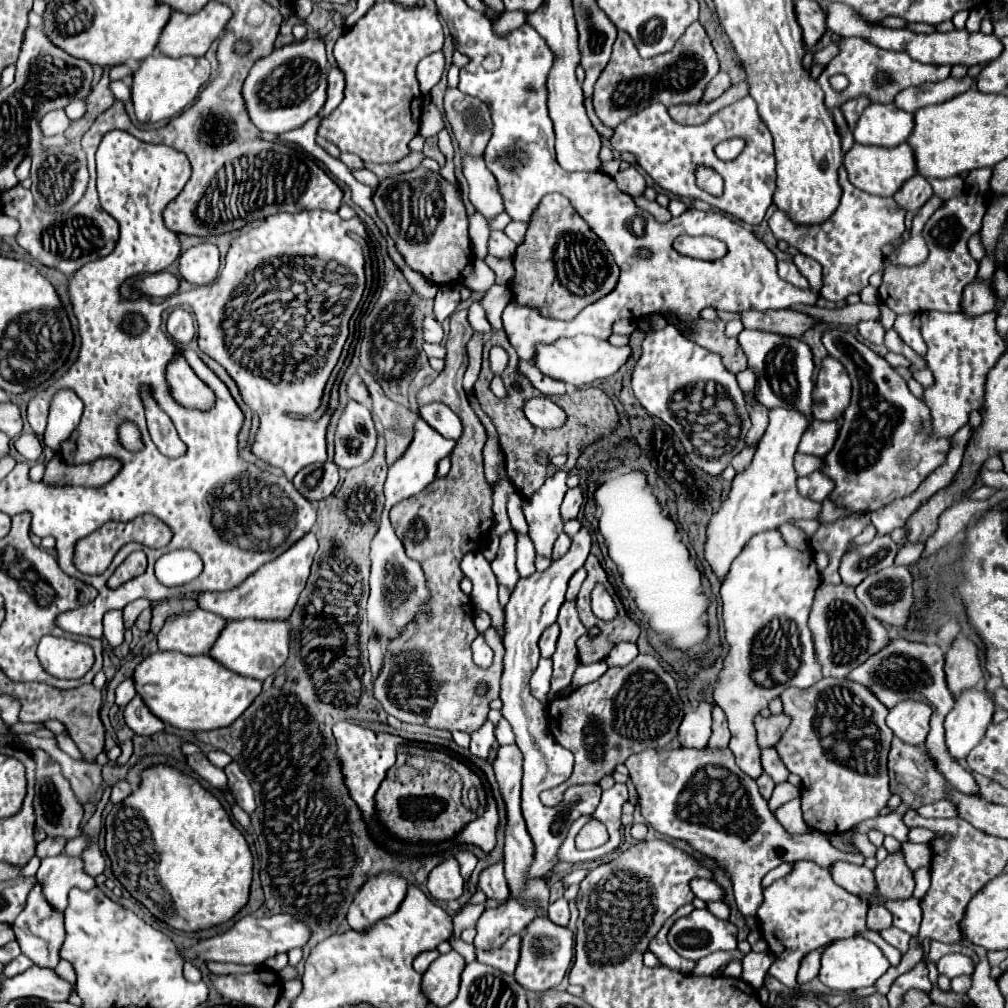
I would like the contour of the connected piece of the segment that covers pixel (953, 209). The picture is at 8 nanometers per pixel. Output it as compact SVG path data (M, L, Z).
M961 192L949 200L945 200L933 216L927 220L923 238L929 246L929 258L925 264L913 268L889 268L883 276L883 284L879 286L881 300L895 314L909 312L959 312L961 310L961 292L965 284L973 282L979 270L979 264L971 258L967 250L967 242L973 234L981 230L981 220L987 210L987 200L981 194Z

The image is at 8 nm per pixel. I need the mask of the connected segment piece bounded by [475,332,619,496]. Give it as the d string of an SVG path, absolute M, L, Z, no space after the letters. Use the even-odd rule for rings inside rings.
M493 332L491 338L487 338L485 346L483 346L483 368L481 368L481 374L479 374L479 380L475 384L475 396L483 408L483 412L491 418L493 426L497 428L499 432L499 442L501 442L501 450L505 454L505 466L507 466L507 472L509 472L509 478L513 480L513 486L517 488L517 494L519 496L531 496L537 488L541 488L541 484L547 480L547 466L541 466L535 462L535 452L537 450L545 450L551 456L557 456L557 454L565 454L567 456L567 462L561 466L565 472L569 472L573 466L575 466L575 460L579 458L579 452L593 440L597 440L599 436L611 432L615 426L617 426L617 410L611 402L611 398L599 390L599 388L577 388L577 390L569 390L567 394L559 396L559 406L565 410L567 414L567 420L561 428L555 428L555 430L539 430L535 428L523 414L523 404L533 398L533 396L539 396L539 390L535 390L527 380L521 382L515 372L513 372L513 364L517 362L517 352L511 352L511 344L505 336L505 332ZM493 346L501 346L507 350L509 354L509 364L507 368L503 370L501 378L503 378L503 384L509 392L509 398L505 400L499 400L493 396L493 392L489 390L489 382L493 380L493 370L489 366L489 350ZM515 384L521 386L521 390L515 388Z

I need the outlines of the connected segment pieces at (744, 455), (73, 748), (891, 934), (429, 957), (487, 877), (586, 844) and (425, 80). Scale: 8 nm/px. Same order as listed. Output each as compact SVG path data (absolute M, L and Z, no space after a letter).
M745 448L743 452L739 452L739 454L733 458L733 462L731 462L731 464L733 464L733 468L737 470L737 474L739 474L739 472L743 472L743 470L749 466L749 462L753 460L753 454L755 454L755 450L753 450L753 448Z
M61 734L61 736L57 736L57 742L59 742L59 746L61 746L61 750L63 752L67 752L73 760L83 760L83 756L81 756L81 752L79 752L79 748L77 748L77 744L67 736L67 734Z
M887 928L885 932L881 932L881 936L883 936L883 940L887 942L887 944L891 944L891 946L895 946L901 954L905 954L907 950L909 950L909 940L911 940L911 936L907 934L907 932L901 932L899 928Z
M431 950L431 952L423 952L423 954L419 954L419 956L415 958L415 962L413 962L415 970L417 970L419 974L423 974L423 972L429 968L429 964L431 964L437 956L439 956L437 950Z
M495 862L491 866L487 866L481 874L479 874L479 886L483 888L483 892L487 894L489 900L507 900L509 896L509 886L505 880L505 870L503 870L503 862Z
M589 820L583 828L581 828L581 832L577 834L577 848L579 850L589 850L589 848L597 848L597 846L601 846L601 844L605 844L607 842L607 828L605 828L605 824L603 822L599 822L599 820Z
M433 52L417 64L417 80L423 94L429 94L429 90L439 82L443 68L445 68L445 60L441 52Z

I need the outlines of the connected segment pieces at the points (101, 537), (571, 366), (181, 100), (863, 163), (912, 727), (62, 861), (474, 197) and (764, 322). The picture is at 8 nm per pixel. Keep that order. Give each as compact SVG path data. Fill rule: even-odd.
M139 516L131 522L109 522L109 524L103 524L97 532L93 532L87 538L81 538L77 542L75 566L85 574L101 574L111 564L113 556L117 554L117 550L121 546L125 546L129 542L141 542L149 548L163 548L165 544L169 544L169 540L171 540L171 532L165 524L161 524L161 520L157 520L157 516Z
M575 336L575 338L559 338L553 344L539 344L535 348L533 364L547 376L561 380L569 386L585 386L593 380L607 378L619 370L621 364L627 362L631 350L629 346L611 346L607 340L599 340L593 336Z
M149 56L145 58L133 74L133 104L139 122L157 122L163 118L173 118L191 106L201 90L211 78L211 66L207 58L183 56L183 58L169 58L169 56Z
M855 144L843 160L847 172L849 172L849 180L869 192L869 194L877 194L877 196L893 196L911 176L917 174L917 164L915 164L915 156L913 150L909 148L909 144L899 144L895 148L877 148L877 146L861 146Z
M901 702L897 708L889 710L887 724L899 740L905 744L917 746L925 742L925 736L929 732L929 716L931 708L927 704L919 702Z
M67 854L43 858L37 880L43 886L43 894L49 904L53 904L53 908L57 908L59 912L63 912L67 904L67 892L73 886L81 890L89 890L95 886L95 880L85 872L81 856Z
M463 154L463 176L469 182L469 200L475 210L485 218L493 218L503 212L503 200L497 192L497 182L485 166L483 156Z
M749 310L741 312L741 322L745 328L777 332L785 336L801 336L815 326L815 320L811 316L793 310Z

